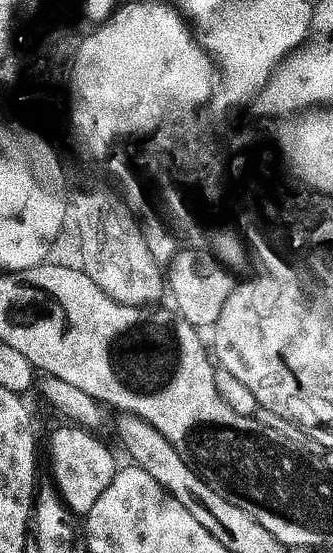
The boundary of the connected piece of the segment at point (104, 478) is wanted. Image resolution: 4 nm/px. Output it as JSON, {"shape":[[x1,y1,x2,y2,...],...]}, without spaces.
{"shape":[[63,426,59,428,51,436,51,476,54,489,59,493,65,503,75,516,79,518,86,517,87,513,93,510,93,506,97,504,97,498,101,498,101,494,105,494,105,490,109,488,113,482,117,471,117,463,115,464,115,456,102,444,102,439,88,432,86,428,78,426]]}

